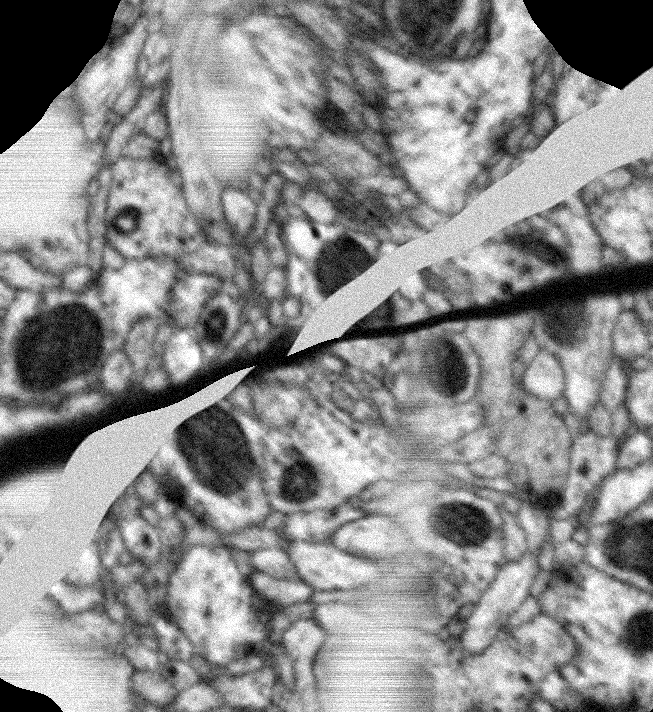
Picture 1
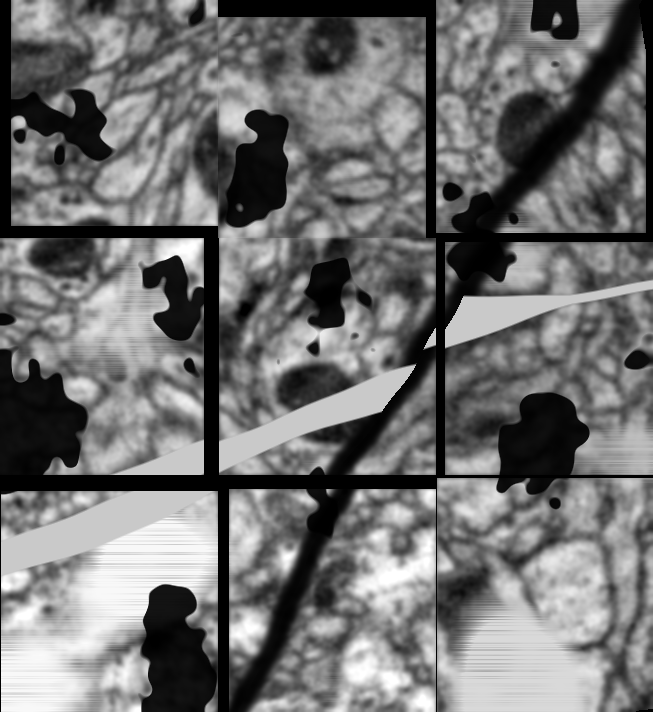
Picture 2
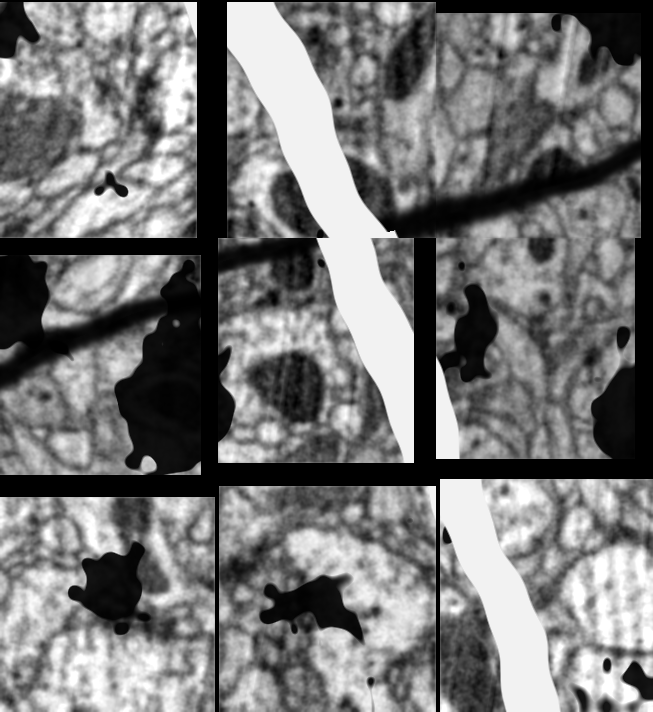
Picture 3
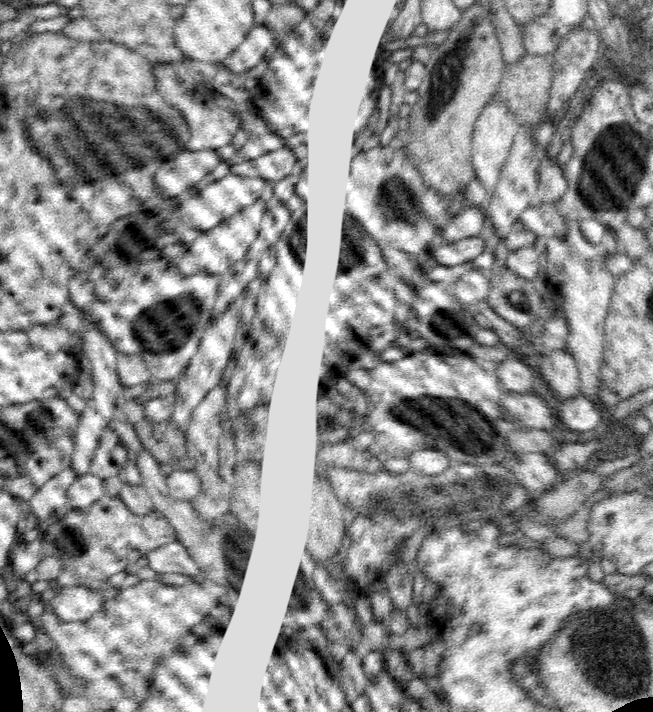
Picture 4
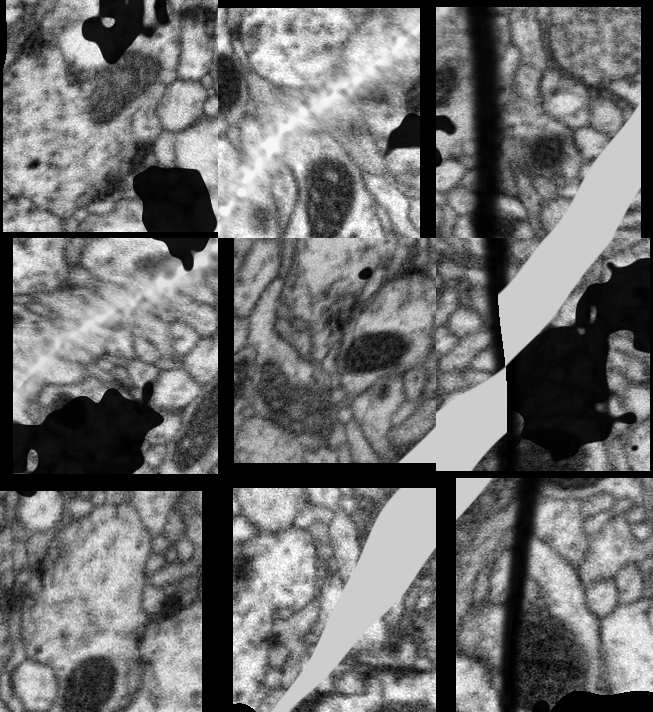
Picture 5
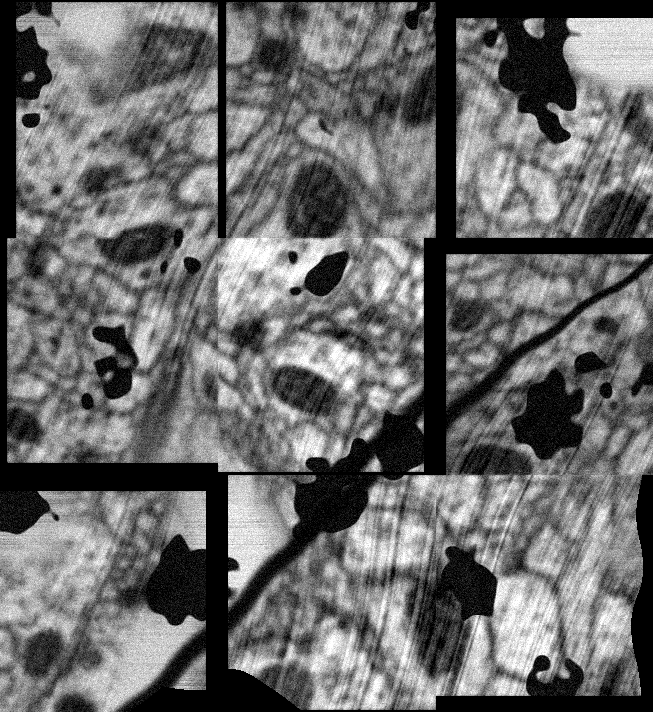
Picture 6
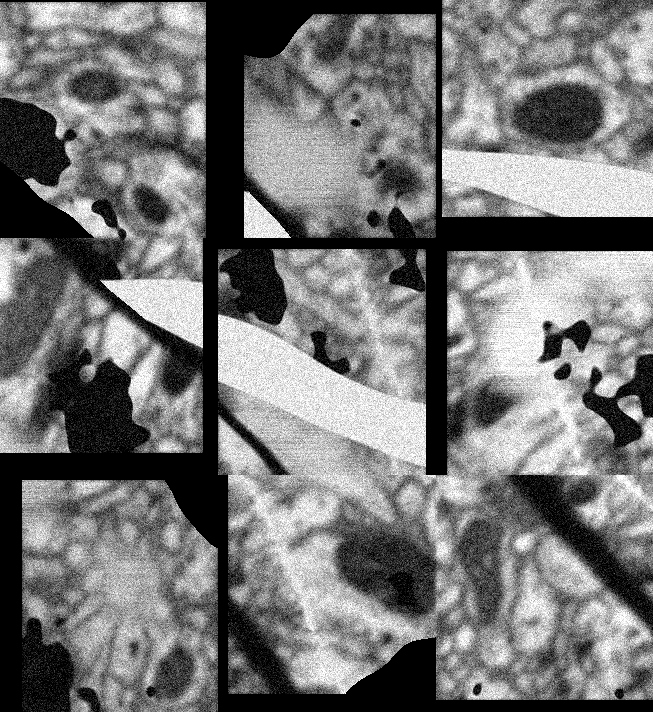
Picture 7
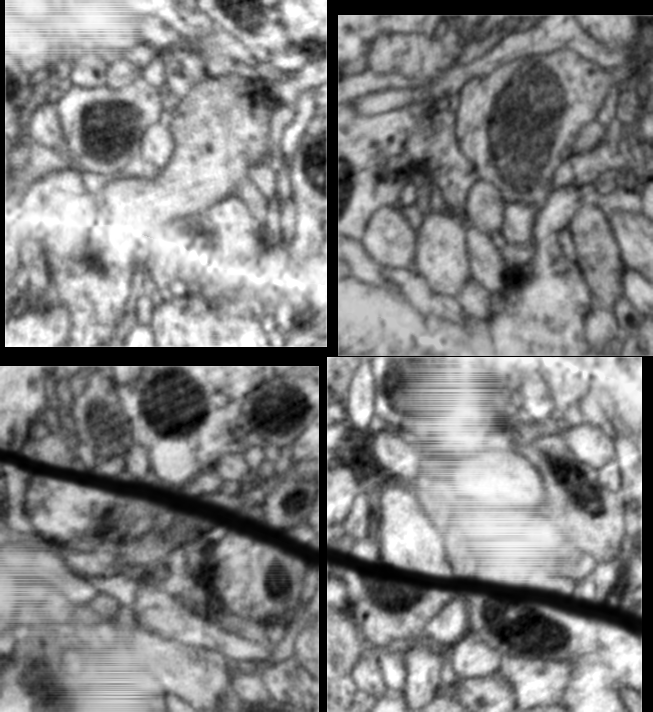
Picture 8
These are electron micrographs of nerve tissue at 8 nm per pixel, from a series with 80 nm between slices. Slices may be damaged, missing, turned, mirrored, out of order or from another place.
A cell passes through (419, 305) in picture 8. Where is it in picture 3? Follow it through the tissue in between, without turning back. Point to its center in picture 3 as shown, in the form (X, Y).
(152, 233)

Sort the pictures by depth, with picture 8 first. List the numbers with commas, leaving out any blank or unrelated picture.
8, 1, 3, 4, 2, 6, 5, 7

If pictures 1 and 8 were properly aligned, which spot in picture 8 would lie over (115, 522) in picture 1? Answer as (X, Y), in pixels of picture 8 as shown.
(547, 429)

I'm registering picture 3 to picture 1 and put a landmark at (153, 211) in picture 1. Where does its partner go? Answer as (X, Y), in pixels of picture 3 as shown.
(522, 270)

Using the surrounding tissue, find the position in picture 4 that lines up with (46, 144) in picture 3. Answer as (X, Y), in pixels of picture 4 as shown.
(154, 143)

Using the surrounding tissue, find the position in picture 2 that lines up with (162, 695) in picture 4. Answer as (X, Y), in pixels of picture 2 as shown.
(93, 688)

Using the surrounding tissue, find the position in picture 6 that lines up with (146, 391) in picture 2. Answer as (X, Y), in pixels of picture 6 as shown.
(193, 376)

